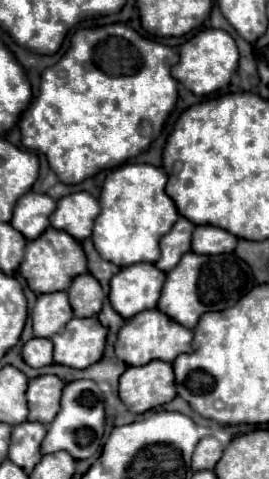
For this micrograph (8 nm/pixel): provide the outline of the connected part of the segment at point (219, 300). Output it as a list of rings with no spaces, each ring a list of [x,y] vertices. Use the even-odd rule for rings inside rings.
[[[189,251],[185,253],[185,257],[181,257],[179,265],[167,273],[157,309],[167,317],[171,317],[173,321],[177,321],[179,325],[185,325],[187,329],[195,329],[203,313],[229,309],[243,295],[247,295],[249,293],[249,289],[245,289],[247,279],[249,279],[249,269],[245,261],[241,261],[235,253],[205,257]]]

